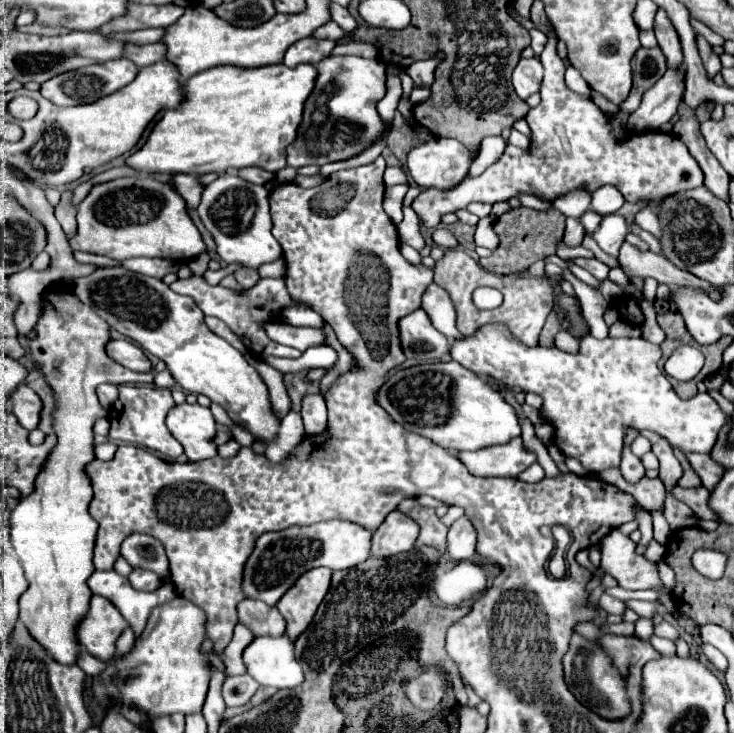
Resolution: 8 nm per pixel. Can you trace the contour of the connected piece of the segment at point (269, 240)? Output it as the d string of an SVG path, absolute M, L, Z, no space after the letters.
M234 172L216 178L202 192L202 200L198 206L198 216L206 230L214 236L218 254L226 264L240 262L246 268L258 268L260 264L274 262L282 256L282 248L272 236L272 220L270 220L270 190L264 186L250 184L236 176Z

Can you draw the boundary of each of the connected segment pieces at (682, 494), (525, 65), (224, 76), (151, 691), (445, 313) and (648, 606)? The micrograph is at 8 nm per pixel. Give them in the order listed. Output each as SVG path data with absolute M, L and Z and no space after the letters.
M676 486L672 492L674 492L674 496L676 496L678 500L686 502L686 504L692 508L692 512L694 512L698 518L718 522L716 512L714 512L714 510L708 506L710 492L708 492L704 486L700 486L700 488L680 488L680 486Z
M522 58L518 62L518 66L514 68L514 74L512 74L512 82L514 82L514 88L516 88L516 94L526 100L528 96L532 96L534 92L540 90L540 84L542 84L542 64L538 58Z
M222 64L192 76L184 84L184 102L176 110L166 110L164 118L154 126L148 136L148 142L132 154L126 162L132 168L150 170L150 172L184 172L200 176L204 172L226 172L232 168L258 166L268 172L278 172L286 166L286 146L296 140L298 126L302 122L304 102L314 90L318 70L314 64L300 64L288 68L284 64L260 66L260 68L240 68L232 64Z
M176 596L176 600L172 600L160 608L154 608L152 616L148 618L144 636L140 636L134 650L126 658L110 662L106 666L106 670L102 672L100 680L92 682L92 690L98 696L98 700L112 708L116 708L112 704L112 700L122 700L150 716L166 716L166 714L174 714L174 712L182 712L182 714L202 712L206 692L208 692L208 682L210 682L210 666L212 666L208 654L202 652L202 644L208 638L206 620L208 618L202 608L186 606L186 600L180 596Z
M430 284L422 294L422 310L430 316L434 328L442 332L448 340L456 340L462 334L456 328L456 310L448 296L438 294L438 284Z
M628 600L625 604L628 608L635 610L640 617L652 619L656 612L656 604L654 602Z

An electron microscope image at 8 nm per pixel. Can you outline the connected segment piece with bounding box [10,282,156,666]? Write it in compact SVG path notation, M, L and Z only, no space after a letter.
M66 282L56 284L44 294L36 330L38 338L30 340L30 354L42 366L46 382L54 390L54 430L58 446L36 478L32 496L22 498L10 512L10 538L30 584L20 598L20 622L58 664L72 666L82 652L76 628L90 608L92 592L86 586L86 580L94 572L92 548L98 532L96 520L88 516L92 486L84 472L86 464L94 460L92 426L98 418L106 416L106 410L98 402L96 386L102 382L152 384L156 374L132 372L116 364L104 352L106 342L110 340L108 324L100 320L92 308L76 302L76 296Z

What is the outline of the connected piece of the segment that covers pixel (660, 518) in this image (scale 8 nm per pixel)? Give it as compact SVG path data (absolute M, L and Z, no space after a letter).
M660 510L652 512L652 522L654 522L654 538L660 542L660 544L666 544L668 536L670 536L670 528L668 528L668 522L664 518L664 514Z

